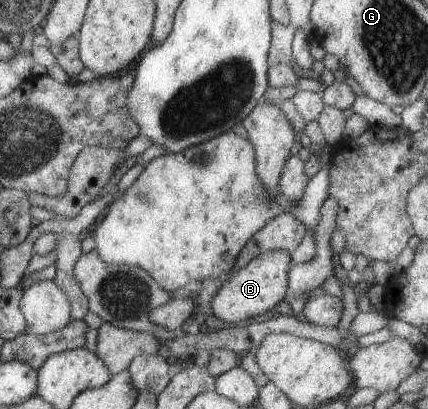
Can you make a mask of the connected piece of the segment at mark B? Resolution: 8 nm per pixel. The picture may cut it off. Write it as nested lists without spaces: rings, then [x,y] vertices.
[[[280,249],[269,250],[254,257],[245,267],[232,274],[210,299],[212,315],[225,323],[238,323],[274,308],[287,296],[290,253]]]

